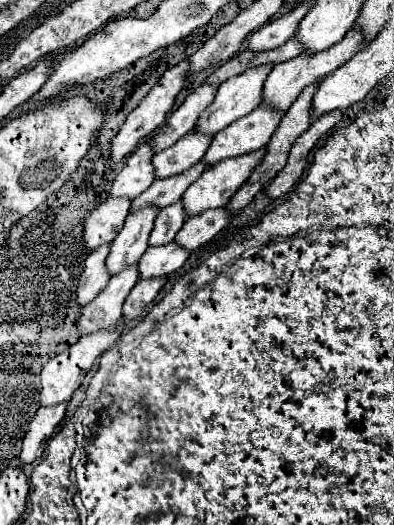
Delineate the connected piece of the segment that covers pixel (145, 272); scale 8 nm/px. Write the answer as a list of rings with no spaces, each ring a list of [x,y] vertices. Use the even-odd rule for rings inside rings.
[[[174,241],[162,247],[148,247],[146,253],[138,261],[138,273],[140,279],[156,279],[166,277],[174,271],[178,271],[184,261],[188,259],[190,251],[176,245]]]

